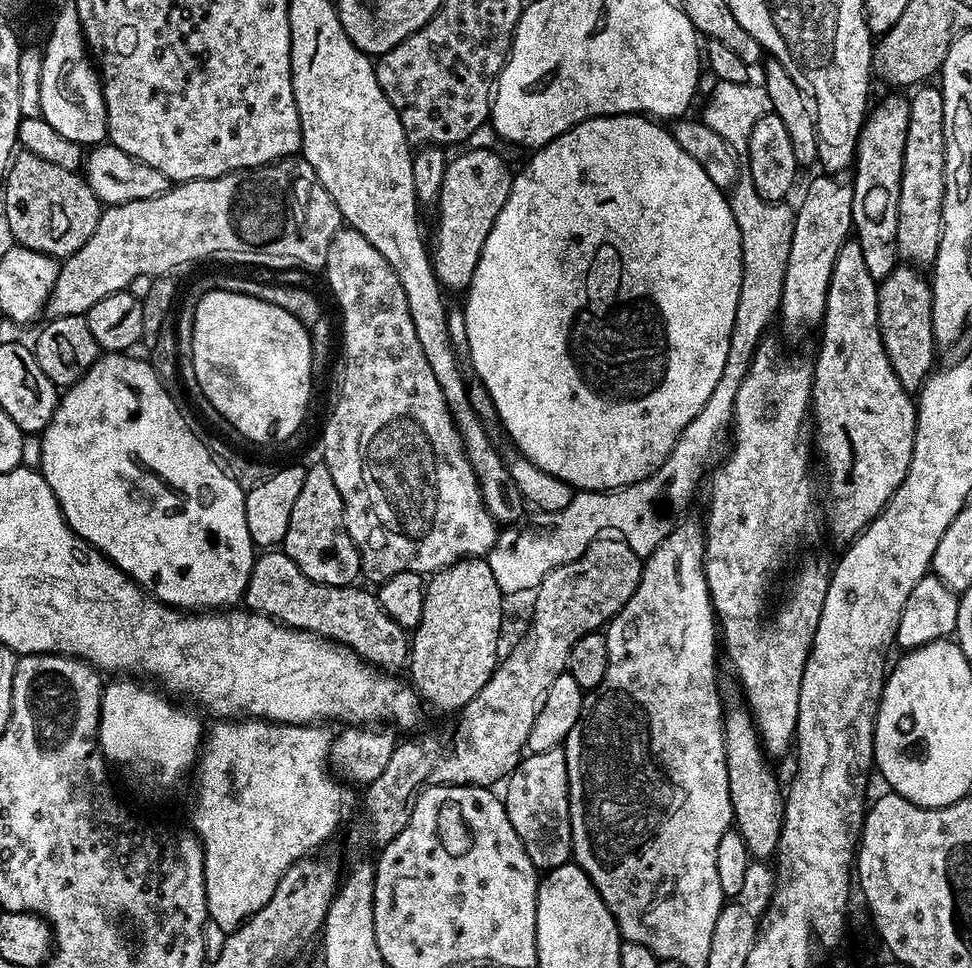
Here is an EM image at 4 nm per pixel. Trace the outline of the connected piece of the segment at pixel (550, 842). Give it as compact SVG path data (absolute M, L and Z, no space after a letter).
M563 747L525 755L520 765L507 777L508 789L502 792L510 826L522 838L530 862L537 870L557 868L569 863L572 855L572 827L568 801L568 775Z

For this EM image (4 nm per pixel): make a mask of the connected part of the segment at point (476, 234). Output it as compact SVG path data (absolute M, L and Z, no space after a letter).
M472 148L449 159L440 199L434 205L435 211L440 211L436 216L436 233L430 236L432 269L441 288L449 293L463 293L470 286L478 258L482 258L482 246L486 246L486 234L490 234L498 210L506 206L512 178L503 158L488 148Z

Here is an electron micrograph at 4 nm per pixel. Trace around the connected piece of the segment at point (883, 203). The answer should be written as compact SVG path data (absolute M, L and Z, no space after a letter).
M907 95L884 96L877 104L875 101L864 118L860 137L856 139L854 171L850 176L852 182L852 227L854 239L862 246L866 267L878 282L884 280L886 274L890 274L890 270L896 268L900 254L896 231L898 230L898 194L902 190L902 154L906 150L906 126L910 126L908 101Z

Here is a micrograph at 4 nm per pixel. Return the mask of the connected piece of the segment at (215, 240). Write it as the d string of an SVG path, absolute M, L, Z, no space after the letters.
M285 158L283 160L274 160L271 164L266 164L262 168L241 168L238 172L228 172L225 176L218 178L206 178L205 180L185 180L169 187L167 192L158 194L158 198L142 198L138 202L126 202L125 204L113 204L105 207L98 218L98 226L94 226L94 234L86 243L78 249L73 256L67 257L61 263L58 282L54 282L54 290L48 299L46 309L49 317L58 316L84 316L106 294L123 292L127 289L130 282L139 276L151 276L153 278L171 273L172 268L179 264L188 264L191 260L204 260L207 256L216 256L219 252L232 252L236 260L245 260L248 264L261 264L264 268L317 268L323 269L326 262L326 254L330 250L330 242L336 237L336 233L342 227L342 217L338 206L330 198L330 194L322 186L318 174L305 162L303 158Z

